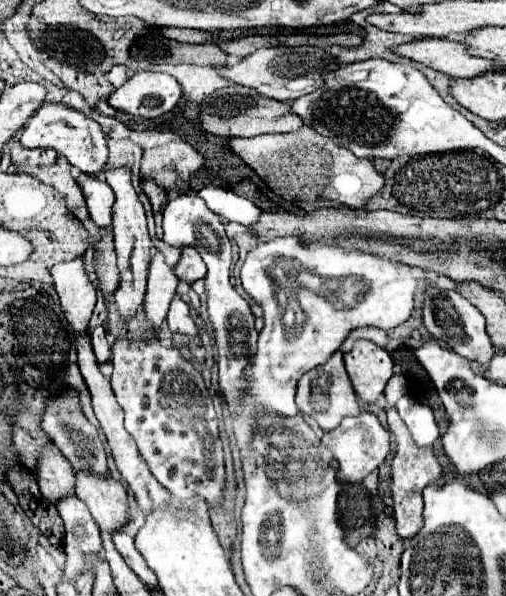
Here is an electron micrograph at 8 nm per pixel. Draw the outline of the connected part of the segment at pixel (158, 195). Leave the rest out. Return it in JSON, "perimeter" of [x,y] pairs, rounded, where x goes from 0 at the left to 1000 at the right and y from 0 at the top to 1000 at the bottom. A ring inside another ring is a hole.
{"perimeter":[[[289,300],[289,304],[281,307],[281,314],[285,314],[289,331],[292,331],[296,341],[300,341],[304,367],[308,367],[308,384],[312,384],[312,391],[316,391],[316,381],[320,381],[320,351],[324,351],[324,344],[328,344],[328,337],[332,337],[328,320],[324,320],[320,314],[312,314],[300,300]]]}

